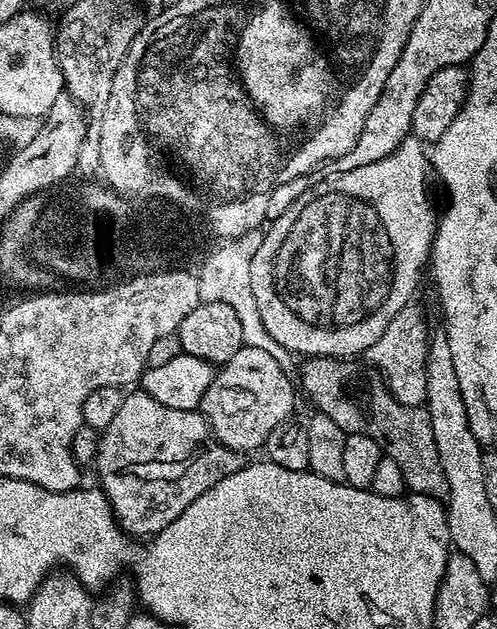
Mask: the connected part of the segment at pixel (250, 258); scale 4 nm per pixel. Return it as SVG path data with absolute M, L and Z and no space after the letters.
M251 229L241 237L217 244L210 257L199 262L200 273L198 272L196 282L201 301L225 305L230 307L230 311L234 311L234 315L238 315L244 344L268 352L276 360L278 367L282 367L282 371L291 374L297 368L297 358L289 349L270 339L270 335L262 327L262 315L258 315L258 303L254 300L254 290L250 288L250 263L254 263L254 255L258 247L262 247L263 238L264 234L260 229Z

